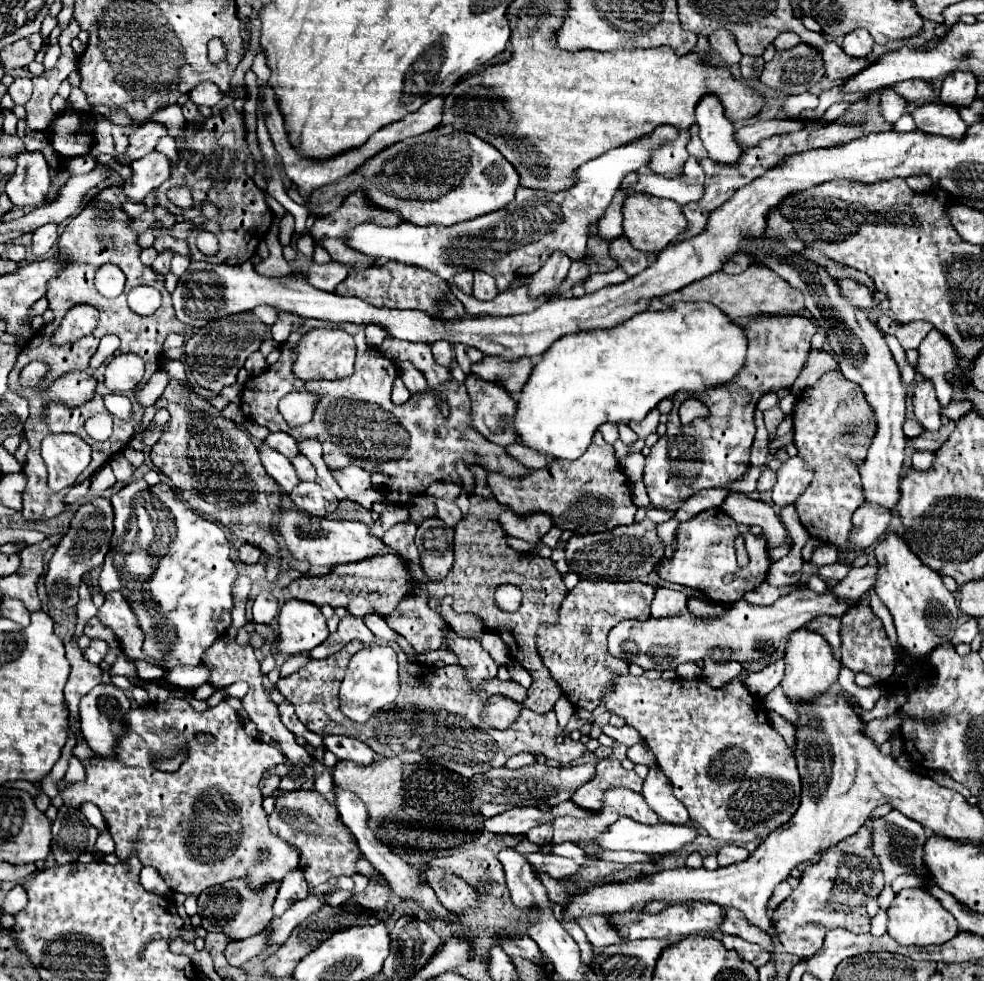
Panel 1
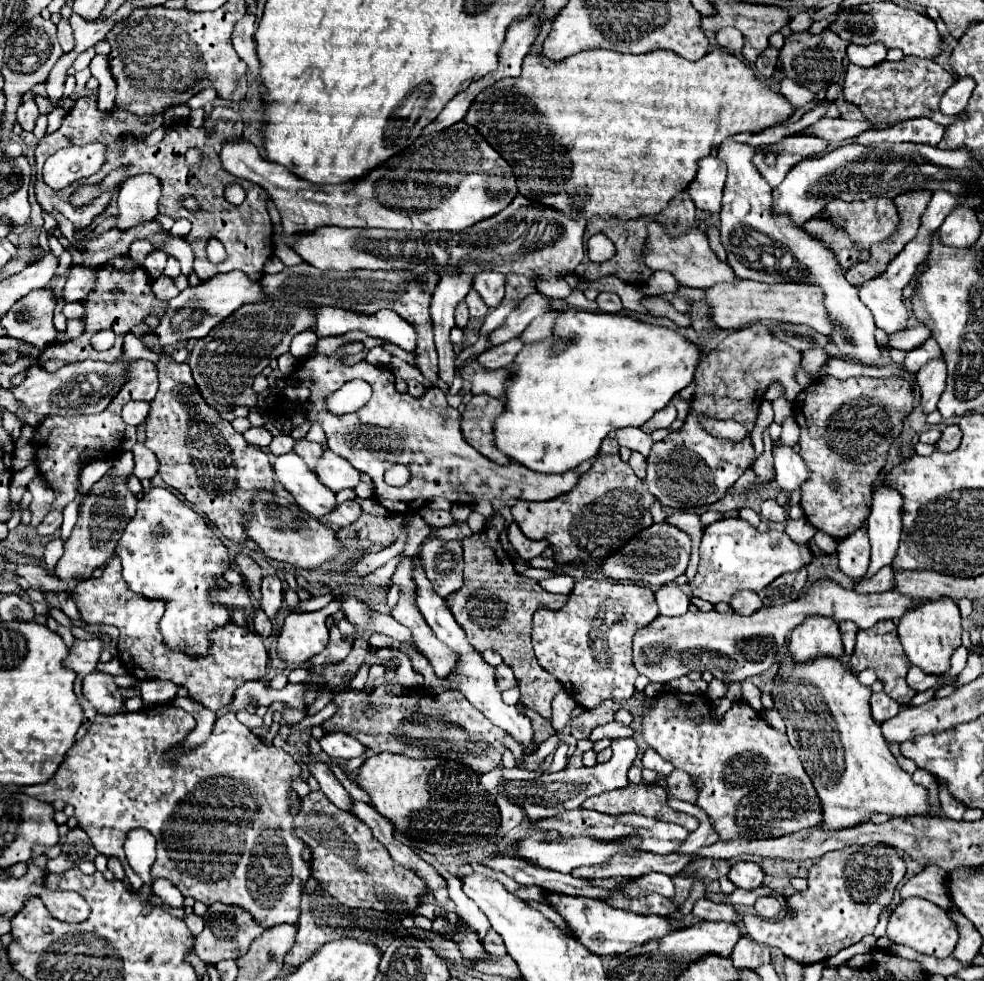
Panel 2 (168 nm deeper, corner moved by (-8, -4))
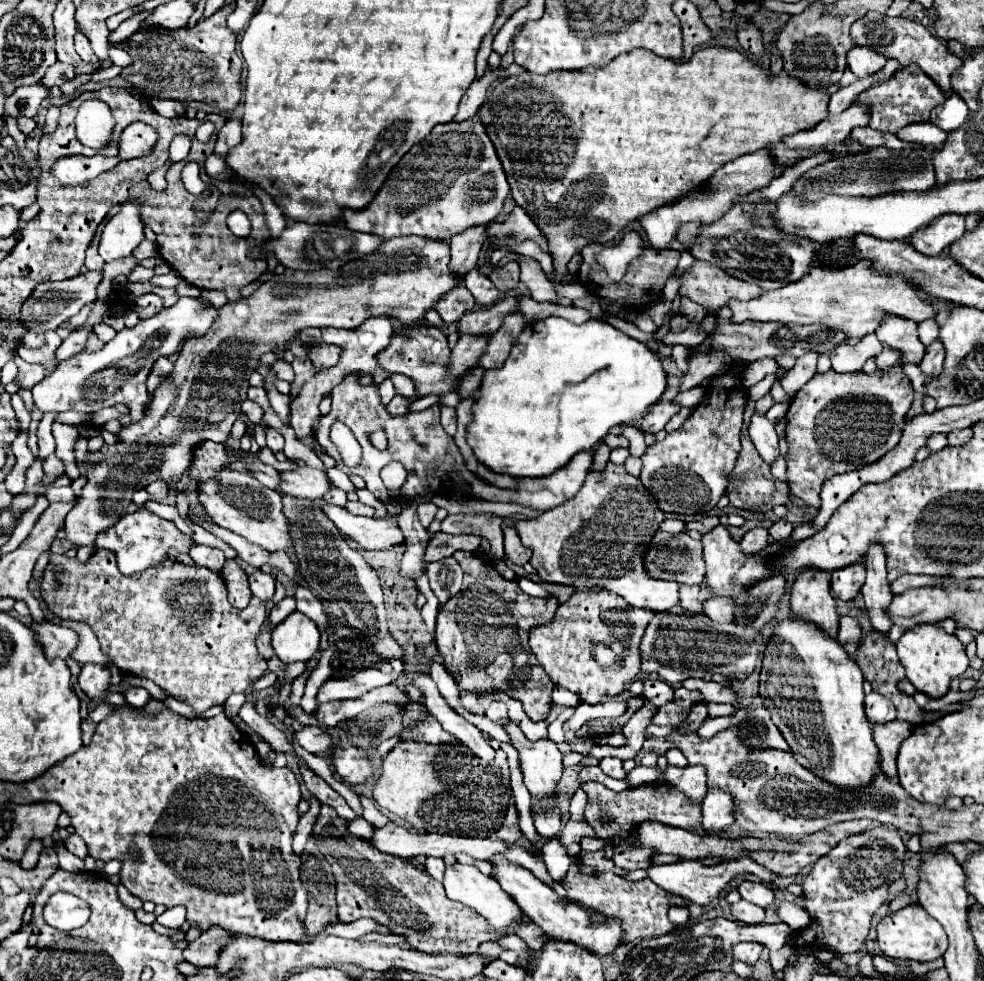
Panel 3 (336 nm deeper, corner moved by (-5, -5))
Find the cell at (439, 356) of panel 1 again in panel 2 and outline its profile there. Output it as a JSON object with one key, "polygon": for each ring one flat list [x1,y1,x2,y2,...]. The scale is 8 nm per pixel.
{"polygon":[[443,274,431,302,435,322,435,348,439,354,439,378,451,387,455,378,455,352,449,340,449,330,455,326,453,310,471,290,471,274]]}

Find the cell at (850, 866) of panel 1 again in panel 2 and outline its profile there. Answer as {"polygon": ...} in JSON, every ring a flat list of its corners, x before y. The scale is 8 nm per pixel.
{"polygon":[[865,844,827,852,817,864,809,868,809,888,805,892,795,892,787,900,789,914,779,924,771,920,761,920,753,914,745,914,745,932,755,942,775,946,785,956,801,964,827,960,839,950,859,942,863,936,873,934,873,928,879,922,879,914,891,904,895,886,901,882,903,876,905,862,893,846]]}

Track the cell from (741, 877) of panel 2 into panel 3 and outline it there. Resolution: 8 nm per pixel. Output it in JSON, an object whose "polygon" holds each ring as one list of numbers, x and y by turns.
{"polygon":[[740,881,738,883,738,893,742,895,742,899,756,903,760,907,768,907,774,905,774,893,770,887,766,887,764,883,756,883,756,881]]}

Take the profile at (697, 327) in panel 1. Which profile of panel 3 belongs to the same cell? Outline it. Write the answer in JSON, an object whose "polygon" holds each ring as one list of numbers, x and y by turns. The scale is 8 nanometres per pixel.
{"polygon":[[546,317,542,323,528,323,524,327,522,335,516,339,516,343,512,347,510,357,506,359,506,363,500,369,486,371,482,385,480,385,478,405,474,405,474,423,470,423,468,443,470,443,470,447,474,447,474,453,478,455,478,459,482,459,492,471,508,473,512,477,546,477,546,475,552,475,554,471,558,471,560,467,564,467,576,453,592,451,614,425,626,425,630,421,644,419,648,415,650,407,658,403,664,389,666,389,666,371,662,367,662,361,660,361,658,353,654,353,642,341,624,335,622,331,612,327,608,321,588,319,582,325,574,325,562,317]]}

